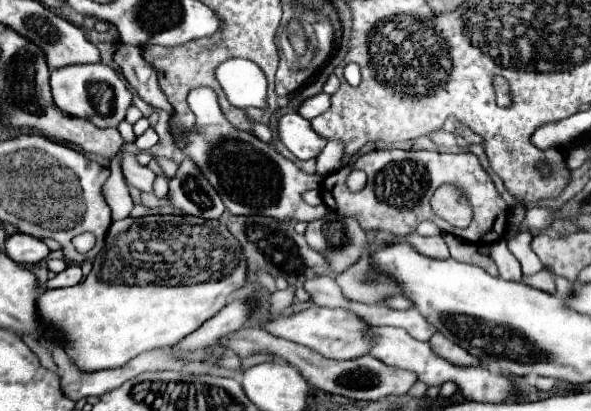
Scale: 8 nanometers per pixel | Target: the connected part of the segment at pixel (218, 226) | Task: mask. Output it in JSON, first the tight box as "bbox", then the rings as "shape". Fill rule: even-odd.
{"bbox":[37,215,247,371],"shape":[[[193,215],[125,217],[109,227],[105,247],[95,257],[87,279],[73,287],[45,291],[37,307],[43,323],[67,339],[63,343],[71,349],[71,361],[83,371],[99,371],[125,365],[155,347],[177,345],[217,315],[245,281],[247,259],[243,257],[243,249],[221,221],[207,221]]]}

